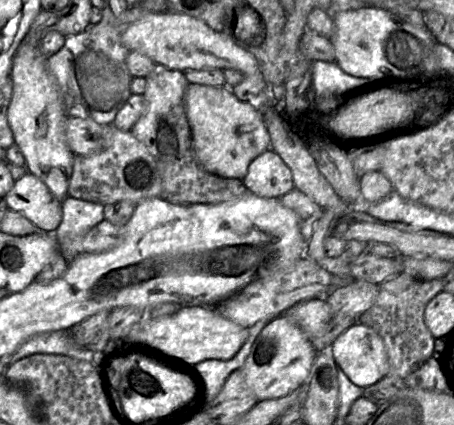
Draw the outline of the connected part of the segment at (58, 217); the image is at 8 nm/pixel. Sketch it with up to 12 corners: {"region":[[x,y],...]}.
{"region":[[27,172],[6,194],[8,208],[54,233],[62,205]]}

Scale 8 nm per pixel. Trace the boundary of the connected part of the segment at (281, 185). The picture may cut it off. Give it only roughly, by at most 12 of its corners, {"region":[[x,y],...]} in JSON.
{"region":[[271,148],[249,164],[248,192],[279,198],[294,189],[291,170]]}

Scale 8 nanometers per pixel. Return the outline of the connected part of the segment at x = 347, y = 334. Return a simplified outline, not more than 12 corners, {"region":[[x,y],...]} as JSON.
{"region":[[355,323],[331,348],[357,386],[389,377],[382,338]]}

